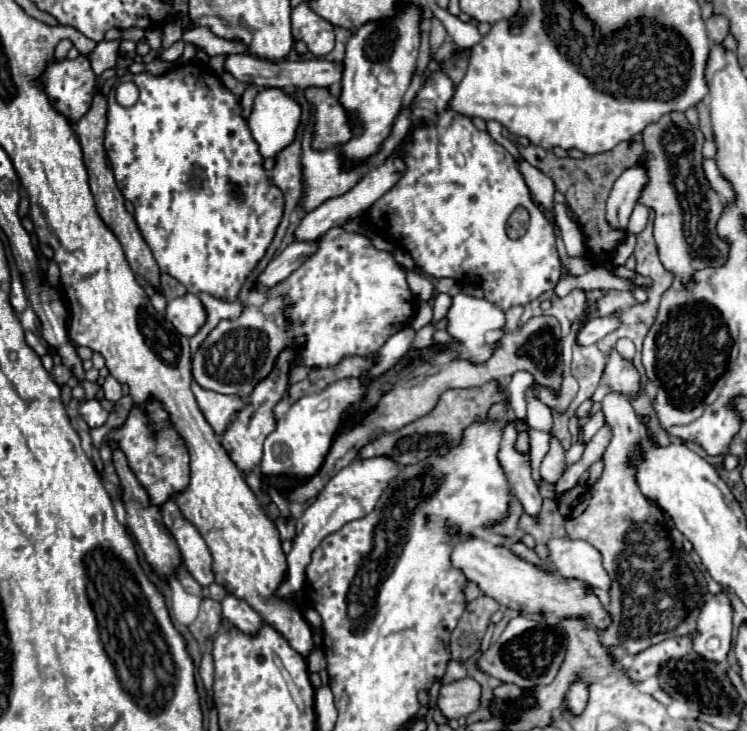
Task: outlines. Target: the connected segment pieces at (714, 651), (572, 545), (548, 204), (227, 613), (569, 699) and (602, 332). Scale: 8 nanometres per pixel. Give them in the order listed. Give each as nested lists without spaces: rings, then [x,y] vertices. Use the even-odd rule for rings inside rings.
[[[713,595],[699,613],[693,651],[705,661],[721,663],[731,647],[731,599]]]
[[[551,539],[549,541],[549,561],[555,565],[555,569],[563,575],[563,577],[575,577],[575,579],[583,579],[585,583],[597,587],[597,589],[609,589],[611,585],[611,577],[607,583],[607,571],[603,569],[601,563],[601,553],[589,545],[587,541],[573,541],[573,539]]]
[[[515,159],[515,163],[517,163],[517,169],[521,171],[521,175],[525,179],[525,185],[531,193],[531,199],[537,203],[539,211],[547,217],[547,221],[551,225],[555,225],[557,221],[555,221],[555,213],[553,213],[553,205],[555,205],[555,201],[553,201],[553,193],[555,193],[553,181],[545,173],[541,173],[539,169],[535,169],[533,165],[529,165],[523,159]]]
[[[227,595],[221,601],[221,607],[223,607],[223,617],[229,619],[237,629],[241,629],[247,635],[255,635],[263,625],[263,619],[259,617],[259,613],[255,613],[243,599]]]
[[[577,679],[577,681],[571,685],[571,689],[567,691],[567,695],[565,695],[565,705],[567,705],[575,715],[579,715],[579,713],[585,709],[585,703],[587,703],[587,697],[589,697],[587,685],[589,685],[587,679]]]
[[[611,313],[607,317],[597,317],[587,321],[575,335],[575,343],[577,345],[593,345],[595,341],[599,341],[601,337],[605,337],[607,333],[611,333],[613,329],[619,327],[619,319],[617,313]]]

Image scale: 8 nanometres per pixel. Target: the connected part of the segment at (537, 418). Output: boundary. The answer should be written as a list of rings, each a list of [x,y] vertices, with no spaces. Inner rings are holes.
[[[527,389],[525,401],[527,401],[527,423],[529,423],[529,427],[545,431],[551,435],[551,429],[553,429],[551,409],[535,397],[533,389]]]

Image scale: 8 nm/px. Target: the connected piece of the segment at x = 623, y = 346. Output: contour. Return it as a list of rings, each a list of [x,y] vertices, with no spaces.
[[[621,338],[617,341],[616,349],[625,359],[631,359],[636,353],[635,345],[627,338]]]

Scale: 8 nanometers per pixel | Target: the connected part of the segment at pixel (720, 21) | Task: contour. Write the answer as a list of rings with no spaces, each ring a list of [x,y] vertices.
[[[711,15],[705,21],[705,25],[707,25],[707,33],[713,43],[721,43],[725,39],[725,35],[729,33],[729,21],[723,15]]]

